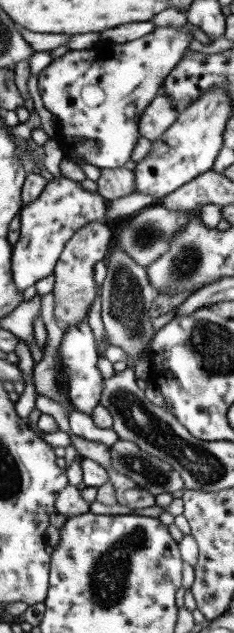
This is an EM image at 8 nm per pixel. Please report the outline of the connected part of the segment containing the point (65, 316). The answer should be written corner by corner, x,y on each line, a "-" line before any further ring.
94,220
78,228
64,244
51,274
54,283
52,292
54,302
54,319
63,331
76,322
85,321
89,306
95,298
95,281
93,281
93,264
103,261
109,240
113,238
113,227

